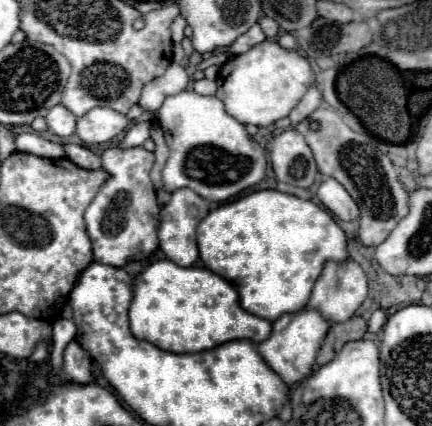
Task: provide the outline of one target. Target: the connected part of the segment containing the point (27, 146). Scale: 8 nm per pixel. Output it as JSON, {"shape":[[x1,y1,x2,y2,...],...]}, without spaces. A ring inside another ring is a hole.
{"shape":[[34,132,18,134,16,136,16,150,18,152,28,152,28,154,34,154,34,156,42,156,42,158,52,158,52,160,66,156,62,144,44,140,42,136,38,136]]}

